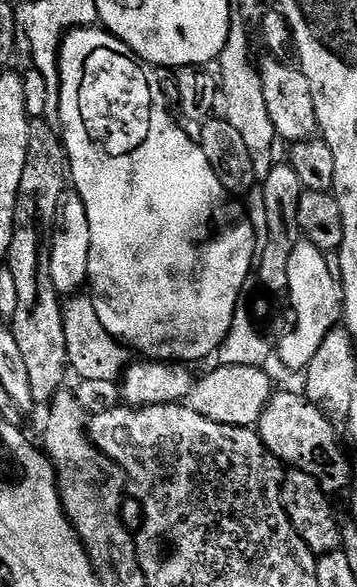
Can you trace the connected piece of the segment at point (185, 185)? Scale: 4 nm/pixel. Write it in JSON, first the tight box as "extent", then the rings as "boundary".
{"extent":[58,26,257,362],"boundary":[[[99,26],[89,28],[74,28],[72,32],[67,33],[63,37],[63,44],[59,48],[59,122],[58,127],[61,129],[61,139],[64,148],[67,150],[67,163],[69,165],[69,180],[73,185],[74,191],[81,194],[81,202],[85,202],[85,214],[89,216],[89,295],[95,301],[97,306],[97,318],[101,318],[101,326],[105,326],[105,330],[109,330],[109,334],[114,336],[116,340],[124,345],[136,348],[139,352],[144,352],[144,357],[158,358],[163,362],[191,362],[187,360],[203,360],[207,355],[218,353],[219,347],[223,344],[223,339],[229,334],[229,326],[233,326],[233,314],[236,308],[240,307],[241,300],[239,295],[243,292],[243,287],[247,284],[247,279],[252,279],[253,269],[257,264],[257,232],[255,236],[255,228],[238,212],[237,209],[231,208],[232,201],[229,199],[229,193],[221,186],[221,182],[217,178],[217,174],[213,174],[213,166],[209,166],[209,158],[205,158],[205,154],[201,150],[198,139],[187,137],[187,132],[183,128],[175,125],[175,120],[171,117],[171,112],[167,109],[167,100],[163,97],[163,88],[159,85],[159,80],[151,72],[144,61],[140,60],[129,46],[125,46],[116,36],[112,36],[110,32]]]}

